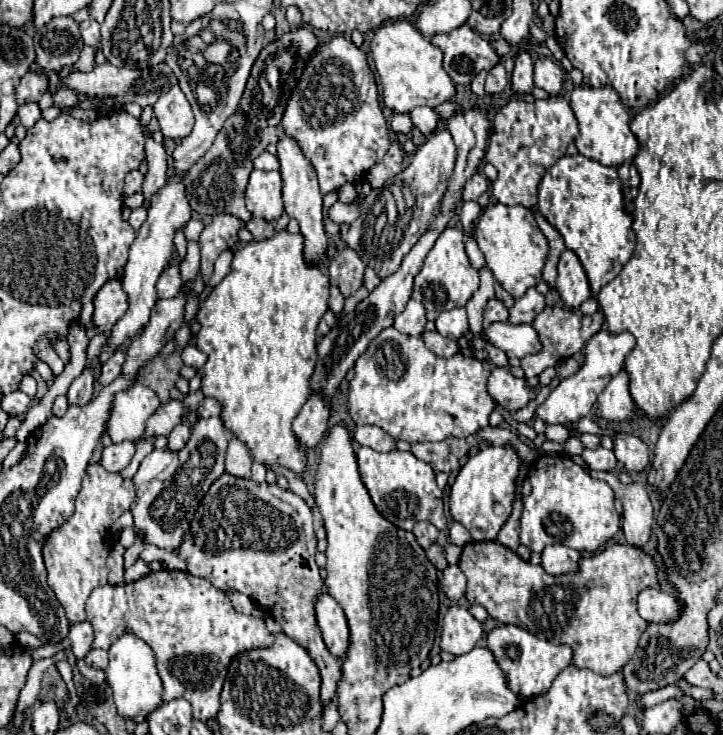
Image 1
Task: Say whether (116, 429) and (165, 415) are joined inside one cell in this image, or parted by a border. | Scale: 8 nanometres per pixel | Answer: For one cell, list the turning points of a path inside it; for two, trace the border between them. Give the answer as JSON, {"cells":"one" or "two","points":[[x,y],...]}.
{"cells":"two","points":[[143,437],[143,435],[145,434],[146,422],[149,420],[149,417],[152,416],[152,414],[156,412],[156,410],[161,405]]}

